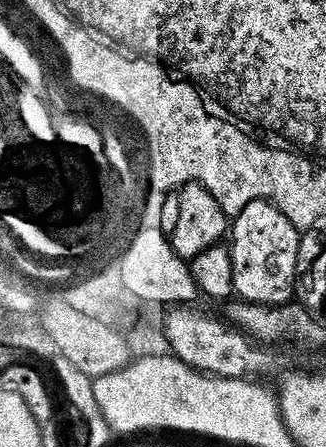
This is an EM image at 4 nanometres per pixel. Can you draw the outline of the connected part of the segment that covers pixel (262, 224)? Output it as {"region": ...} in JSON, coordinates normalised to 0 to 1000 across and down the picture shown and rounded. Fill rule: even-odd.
{"region":[[[782,450],[736,474],[733,481],[715,483],[712,506],[699,517],[702,532],[718,532],[699,546],[706,564],[706,591],[718,609],[712,611],[712,629],[718,631],[718,660],[758,678],[890,678],[896,662],[905,658],[908,617],[917,613],[914,573],[920,568],[920,550],[914,553],[917,510],[896,503],[896,494],[883,494],[883,485],[871,485],[871,477],[844,463],[828,450]]]}

